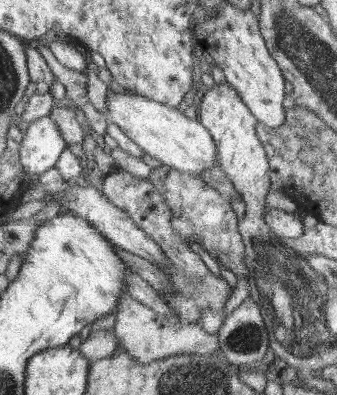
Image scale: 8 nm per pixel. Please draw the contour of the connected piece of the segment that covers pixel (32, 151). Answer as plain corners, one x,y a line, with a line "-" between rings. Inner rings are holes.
52,116
32,122
22,144
22,165
29,176
41,176
56,167
70,144

